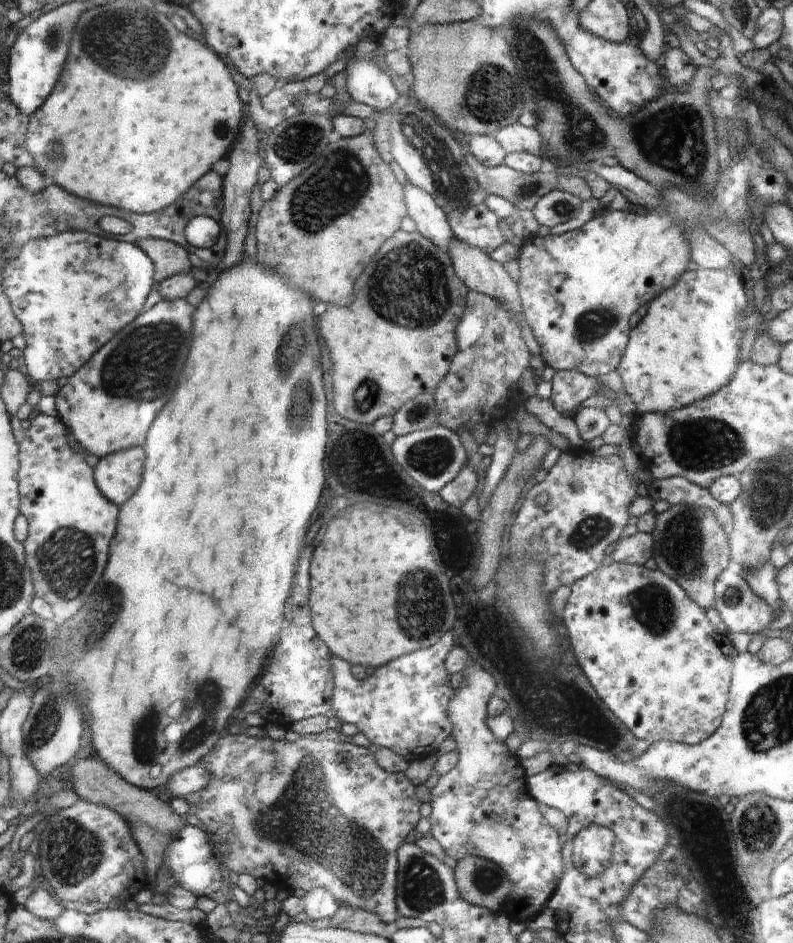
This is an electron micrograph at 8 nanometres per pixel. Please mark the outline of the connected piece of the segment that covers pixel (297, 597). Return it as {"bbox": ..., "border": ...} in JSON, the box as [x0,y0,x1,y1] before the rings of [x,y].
{"bbox":[246,546,334,729],"border":[[[306,546],[300,556],[300,566],[294,578],[292,592],[292,618],[290,624],[284,624],[278,632],[278,642],[274,644],[274,656],[270,656],[266,672],[260,674],[256,686],[252,688],[246,700],[246,712],[260,714],[266,724],[274,723],[284,729],[293,728],[295,722],[312,718],[316,715],[327,715],[332,708],[334,675],[332,674],[332,655],[328,646],[318,639],[310,624],[310,578],[308,578],[308,560],[312,546]]]}

